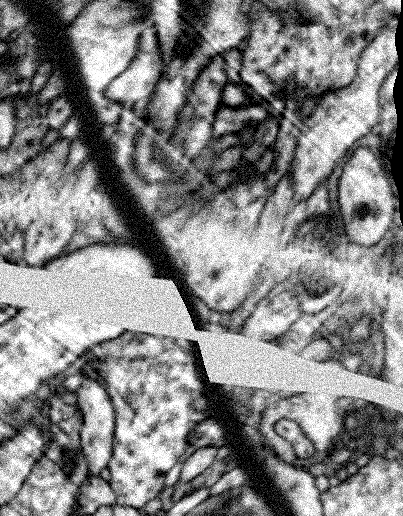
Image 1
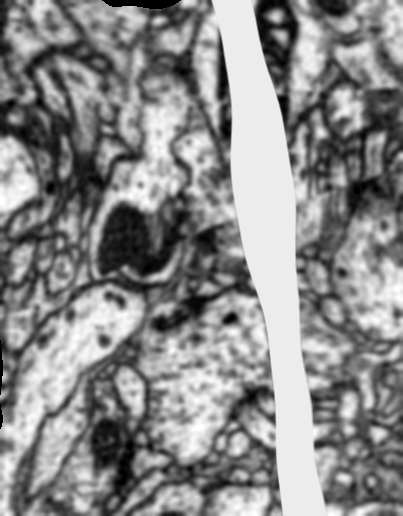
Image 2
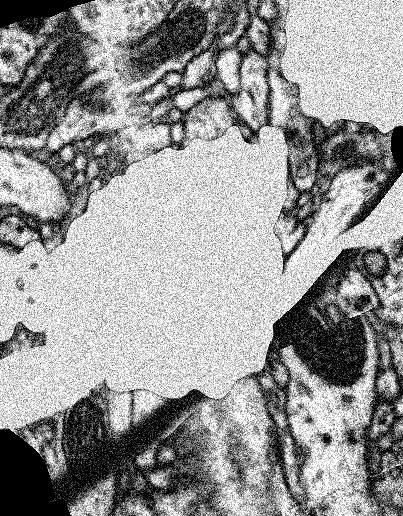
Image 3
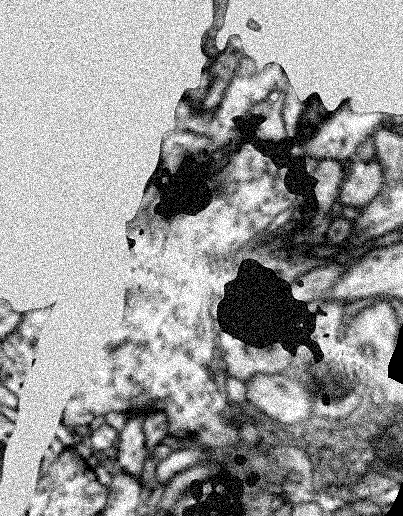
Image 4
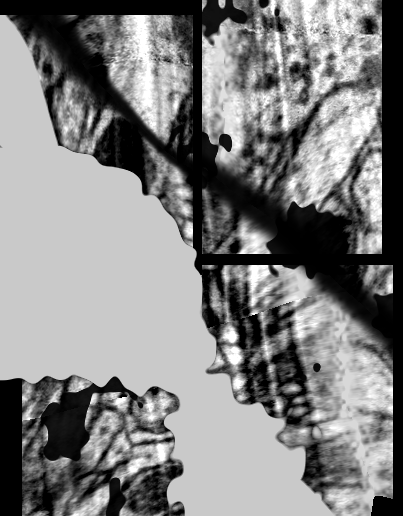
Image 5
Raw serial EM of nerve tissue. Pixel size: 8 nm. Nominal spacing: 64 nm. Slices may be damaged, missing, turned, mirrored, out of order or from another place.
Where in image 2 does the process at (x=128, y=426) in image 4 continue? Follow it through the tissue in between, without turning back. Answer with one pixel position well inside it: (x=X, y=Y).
(x=262, y=429)

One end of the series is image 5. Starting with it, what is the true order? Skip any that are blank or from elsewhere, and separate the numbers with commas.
5, 3, 1, 2, 4

